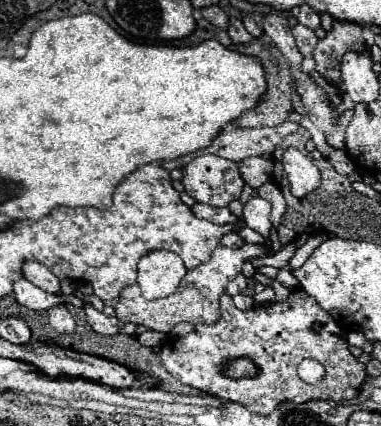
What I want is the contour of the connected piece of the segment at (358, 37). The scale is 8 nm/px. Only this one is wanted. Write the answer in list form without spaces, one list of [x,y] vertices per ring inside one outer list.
[[[335,22],[333,30],[327,32],[327,36],[323,40],[319,40],[313,58],[317,62],[317,72],[321,76],[325,76],[327,80],[333,82],[341,82],[341,56],[347,50],[355,50],[361,52],[365,50],[365,38],[361,34],[361,26],[353,24],[353,22]]]

